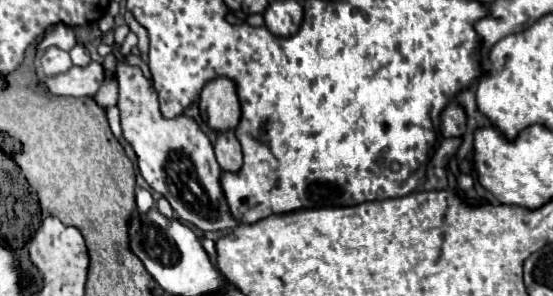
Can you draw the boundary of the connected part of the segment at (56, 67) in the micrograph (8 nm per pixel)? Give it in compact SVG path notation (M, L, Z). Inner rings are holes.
M55 46L47 48L43 58L41 58L41 70L47 78L53 78L53 76L59 76L59 74L67 72L71 66L73 66L73 62L71 62L69 54L55 48Z

